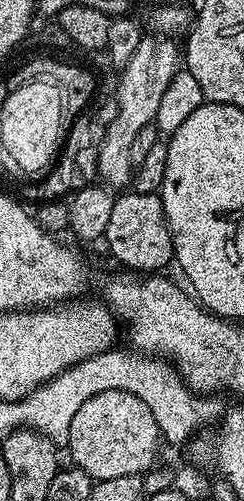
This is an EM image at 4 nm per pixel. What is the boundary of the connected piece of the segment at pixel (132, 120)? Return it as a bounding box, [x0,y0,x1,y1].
[98,35,181,190]

